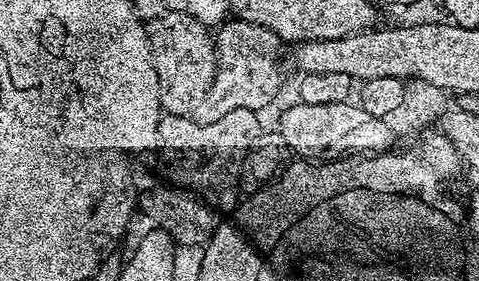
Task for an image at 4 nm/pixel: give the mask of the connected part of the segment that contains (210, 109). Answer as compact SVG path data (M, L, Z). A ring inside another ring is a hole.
M226 20L216 27L215 45L217 71L213 76L213 89L207 95L208 100L198 102L196 113L202 119L215 121L235 108L264 111L264 106L281 90L281 39L259 24Z

